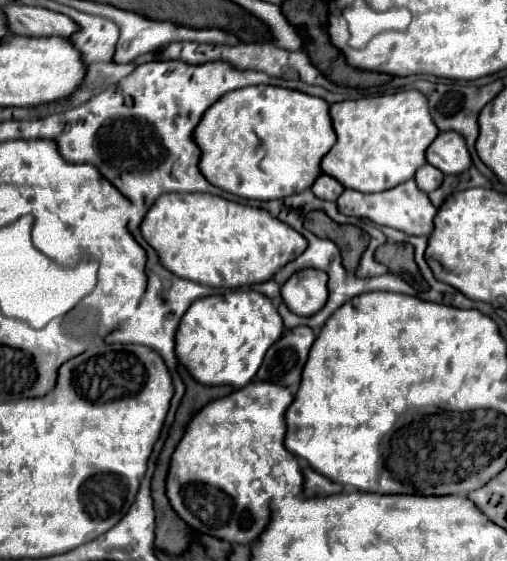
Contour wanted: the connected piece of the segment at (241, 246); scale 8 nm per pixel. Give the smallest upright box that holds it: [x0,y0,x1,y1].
[140,193,306,287]

